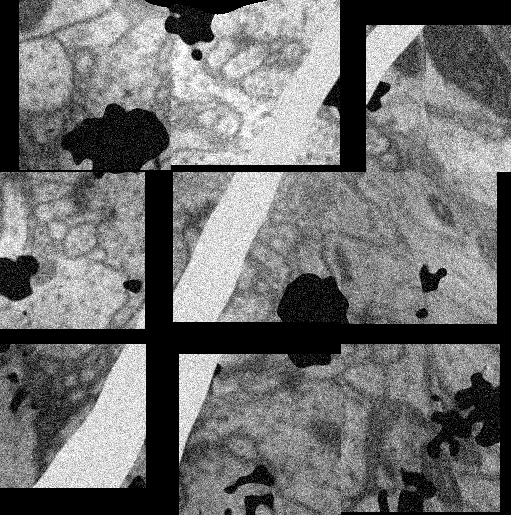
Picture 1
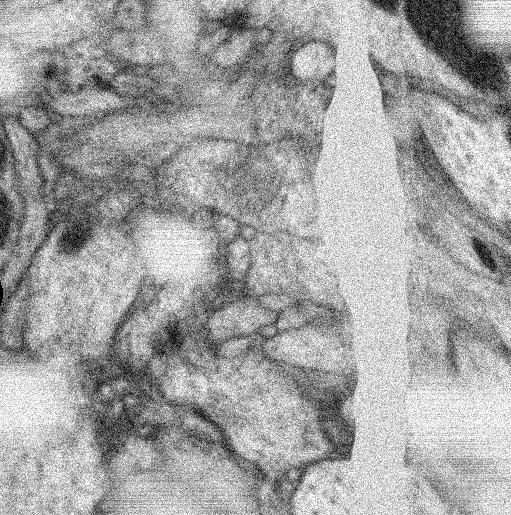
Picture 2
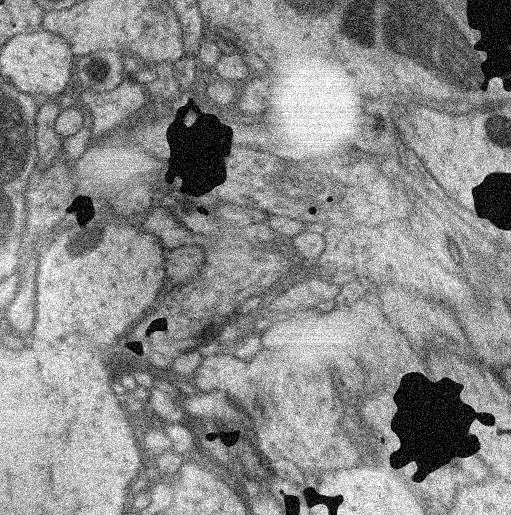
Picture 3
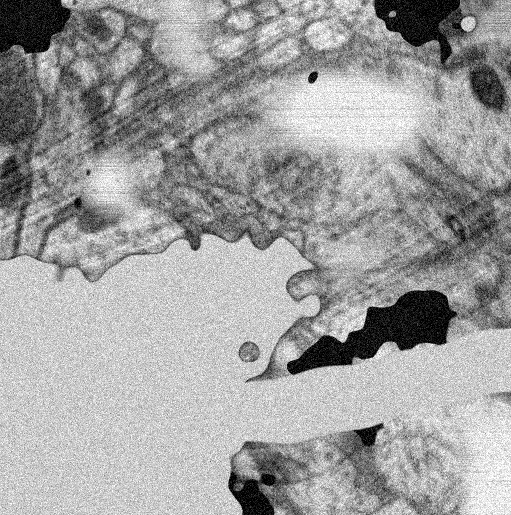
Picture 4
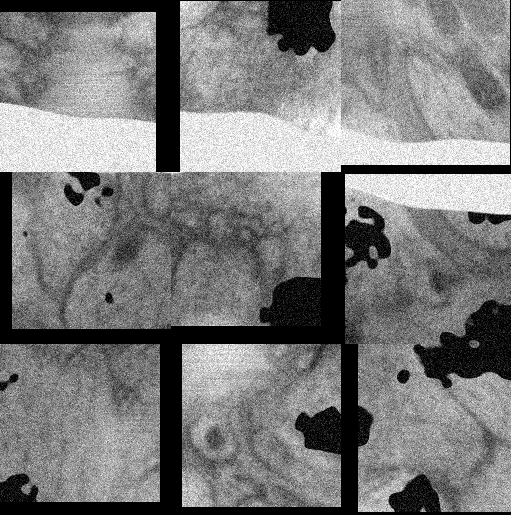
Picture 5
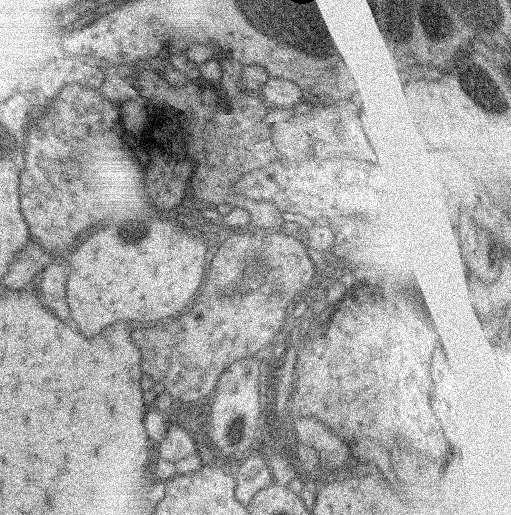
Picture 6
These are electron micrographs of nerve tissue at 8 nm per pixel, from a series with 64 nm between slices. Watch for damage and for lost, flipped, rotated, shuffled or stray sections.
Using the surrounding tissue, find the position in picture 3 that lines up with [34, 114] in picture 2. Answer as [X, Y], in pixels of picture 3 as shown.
[72, 117]

